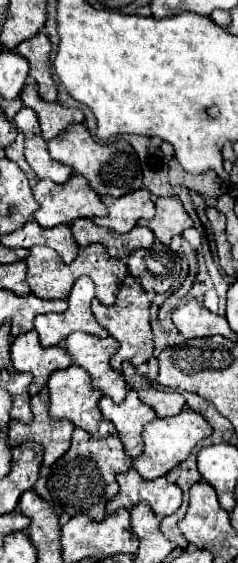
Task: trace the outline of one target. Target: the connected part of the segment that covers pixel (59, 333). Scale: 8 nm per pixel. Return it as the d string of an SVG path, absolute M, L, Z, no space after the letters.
M80 277L72 291L70 291L70 297L68 297L68 309L64 313L46 313L46 315L38 315L34 319L34 329L38 331L40 335L40 345L42 347L54 347L54 345L60 345L70 333L74 331L82 331L82 333L90 333L90 335L96 335L96 337L106 337L106 329L102 325L98 325L98 321L94 319L92 311L90 311L90 301L94 299L94 283L92 279L88 277Z

